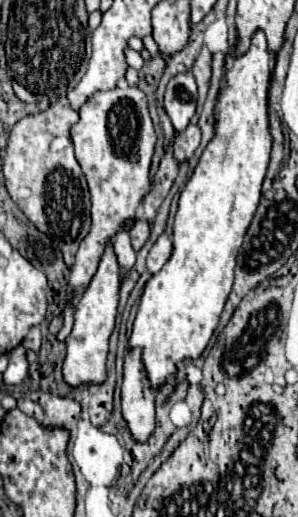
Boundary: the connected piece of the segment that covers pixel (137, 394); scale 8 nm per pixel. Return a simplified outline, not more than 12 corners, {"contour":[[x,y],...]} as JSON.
{"contour":[[128,350],[122,416],[136,442],[156,428],[140,350]]}

